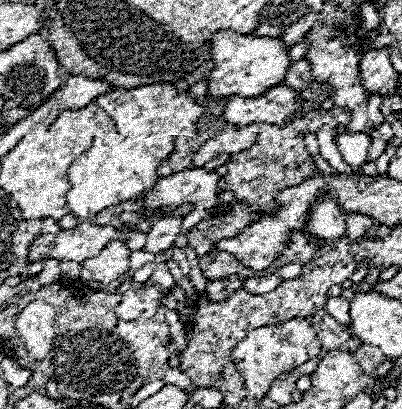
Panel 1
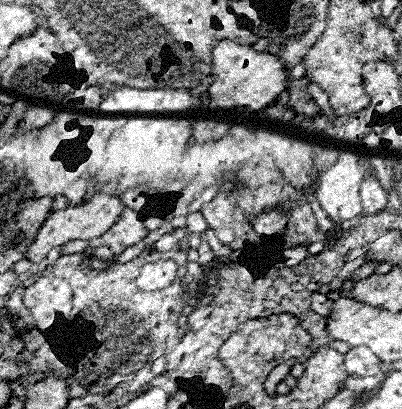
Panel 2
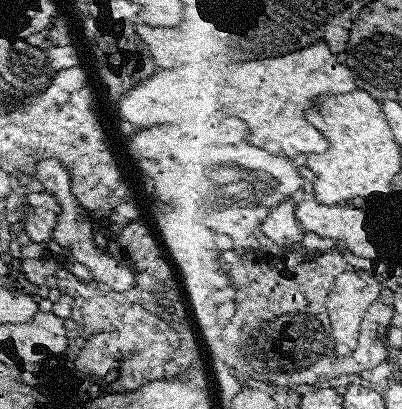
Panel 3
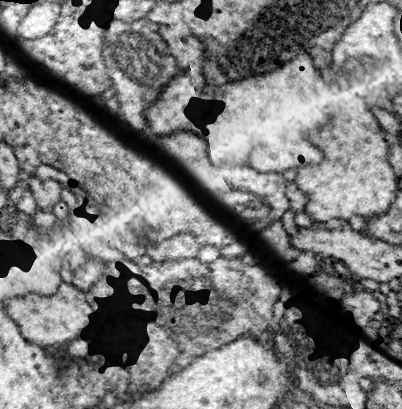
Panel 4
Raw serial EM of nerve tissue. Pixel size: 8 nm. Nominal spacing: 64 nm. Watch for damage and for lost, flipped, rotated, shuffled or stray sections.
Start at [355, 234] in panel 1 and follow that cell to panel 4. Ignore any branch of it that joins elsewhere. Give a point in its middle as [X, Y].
[47, 192]

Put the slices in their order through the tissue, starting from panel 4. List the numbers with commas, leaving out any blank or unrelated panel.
4, 3, 2, 1

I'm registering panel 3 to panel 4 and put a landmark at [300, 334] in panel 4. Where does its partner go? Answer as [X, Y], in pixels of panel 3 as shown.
[256, 327]

